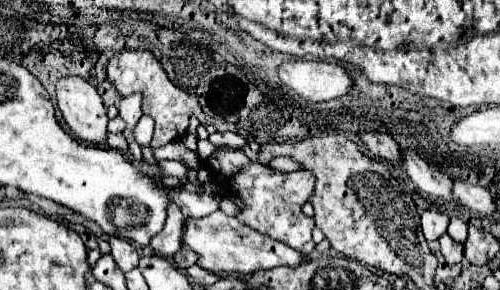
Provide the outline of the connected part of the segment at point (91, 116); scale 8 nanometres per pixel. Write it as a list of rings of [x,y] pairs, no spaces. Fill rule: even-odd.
[[[65,76],[57,80],[57,104],[65,124],[79,140],[95,144],[107,138],[107,110],[95,86],[79,76]]]

